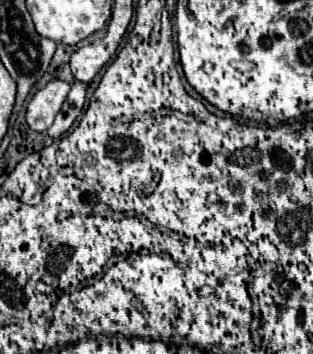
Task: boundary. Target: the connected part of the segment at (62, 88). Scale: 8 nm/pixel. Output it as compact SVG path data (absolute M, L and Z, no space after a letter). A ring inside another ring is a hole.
M53 79L41 91L37 91L27 105L27 123L33 131L47 131L53 125L55 115L59 113L65 97L69 93L69 85L61 79Z

